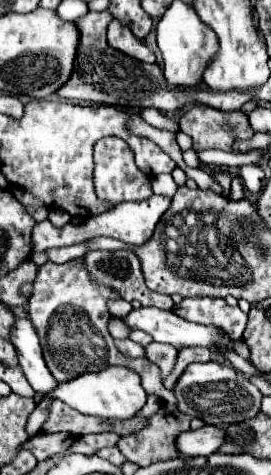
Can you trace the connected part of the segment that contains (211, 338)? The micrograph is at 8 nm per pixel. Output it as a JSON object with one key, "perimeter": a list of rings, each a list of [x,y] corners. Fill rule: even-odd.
{"perimeter":[[[140,307],[140,309],[132,309],[126,317],[120,317],[130,329],[140,329],[146,331],[154,337],[154,341],[158,343],[168,343],[176,349],[180,347],[222,347],[226,345],[228,349],[232,349],[232,341],[228,341],[228,337],[224,337],[224,333],[220,333],[220,329],[208,329],[206,325],[198,325],[198,323],[188,323],[182,317],[176,317],[172,311],[162,311],[156,307]]]}

